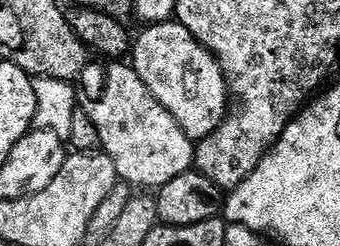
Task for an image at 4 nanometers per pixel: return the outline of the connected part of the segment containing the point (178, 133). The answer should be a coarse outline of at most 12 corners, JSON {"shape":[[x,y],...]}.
{"shape":[[127,63],[88,112],[123,183],[158,190],[194,142]]}

